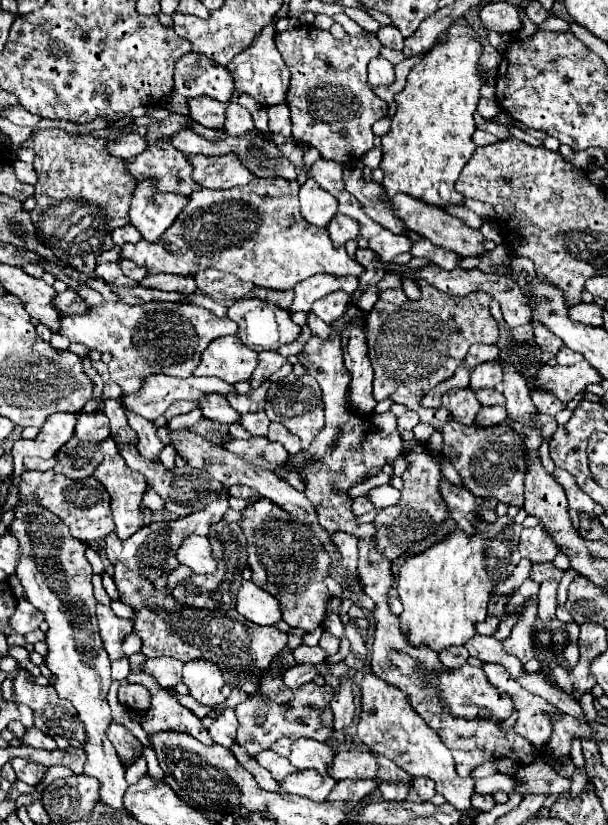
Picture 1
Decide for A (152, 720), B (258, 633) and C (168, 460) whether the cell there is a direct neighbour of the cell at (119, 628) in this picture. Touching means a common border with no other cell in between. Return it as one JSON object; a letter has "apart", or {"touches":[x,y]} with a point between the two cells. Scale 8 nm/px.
{"A":"apart","B":{"touches":[134,625]},"C":"apart"}

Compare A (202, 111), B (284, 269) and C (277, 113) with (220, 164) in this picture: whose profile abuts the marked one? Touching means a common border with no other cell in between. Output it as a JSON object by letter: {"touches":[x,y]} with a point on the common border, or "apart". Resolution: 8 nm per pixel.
{"A":"apart","B":{"touches":[229,187]},"C":"apart"}

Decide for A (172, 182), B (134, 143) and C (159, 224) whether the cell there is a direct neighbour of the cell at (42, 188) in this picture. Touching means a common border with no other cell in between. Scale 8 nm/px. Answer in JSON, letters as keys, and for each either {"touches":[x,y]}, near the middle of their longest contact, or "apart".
{"A":{"touches":[129,173]},"B":{"touches":[110,151]},"C":{"touches":[130,203]}}

